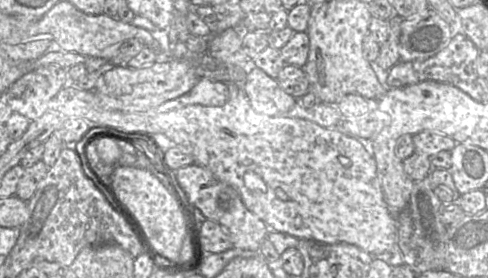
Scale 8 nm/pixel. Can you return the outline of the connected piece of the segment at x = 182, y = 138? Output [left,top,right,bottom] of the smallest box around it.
[151,25,398,256]

